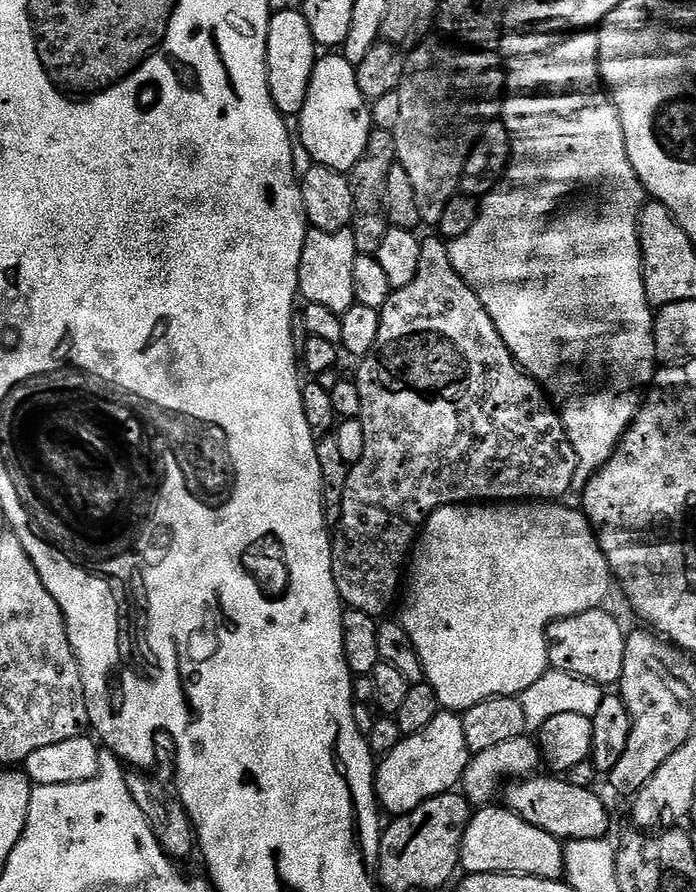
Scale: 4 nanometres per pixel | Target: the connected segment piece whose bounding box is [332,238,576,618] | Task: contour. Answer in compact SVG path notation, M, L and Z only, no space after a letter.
M421 239L422 258L418 261L418 274L414 276L414 282L410 282L410 286L393 290L386 306L380 309L378 342L374 350L359 361L360 369L354 373L358 394L362 394L360 421L362 430L366 430L366 454L362 454L360 461L348 469L346 490L342 494L342 514L332 542L332 573L336 579L338 594L345 605L377 618L383 617L383 612L392 603L397 603L402 577L410 560L410 549L415 545L420 529L428 521L428 515L434 510L451 504L473 502L560 502L565 499L563 496L574 488L574 446L570 446L570 438L549 393L542 387L541 381L528 375L513 358L512 351L506 346L494 318L490 316L478 294L474 294L474 290L460 277L458 270L454 270L449 245L443 239L435 239Z

